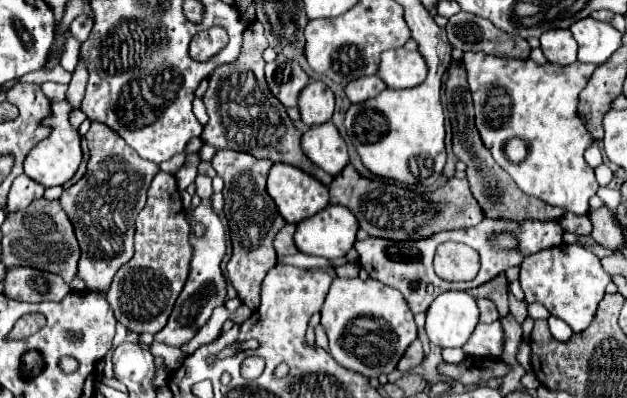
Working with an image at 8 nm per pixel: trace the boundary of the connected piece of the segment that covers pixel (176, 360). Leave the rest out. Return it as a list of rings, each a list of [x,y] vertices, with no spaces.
[[[154,342],[152,344],[152,350],[150,350],[154,356],[160,356],[166,360],[166,368],[168,372],[174,372],[182,366],[182,360],[184,360],[184,354],[180,348],[172,348],[172,346],[164,346],[164,344],[158,344]]]

